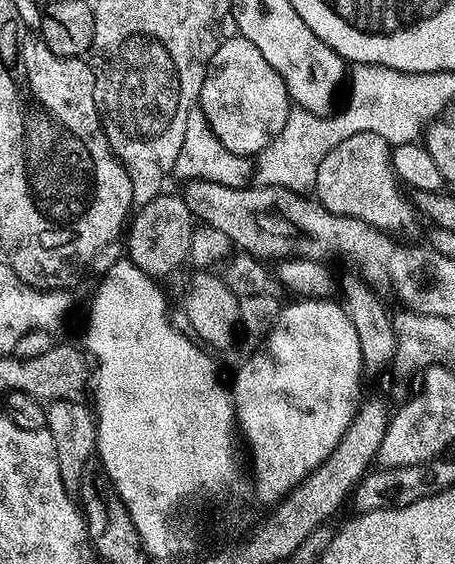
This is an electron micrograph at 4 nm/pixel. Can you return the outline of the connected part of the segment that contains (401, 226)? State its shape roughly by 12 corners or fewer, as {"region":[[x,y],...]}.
{"region":[[377,132],[317,164],[326,210],[407,240],[417,209]]}

